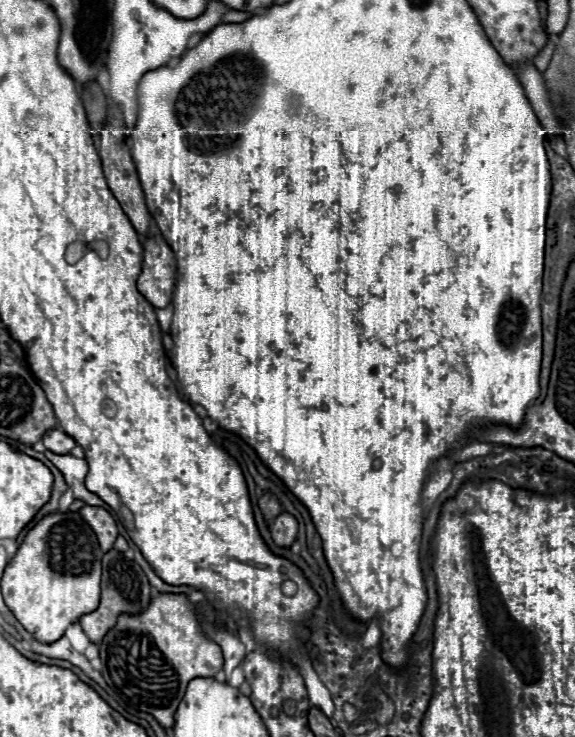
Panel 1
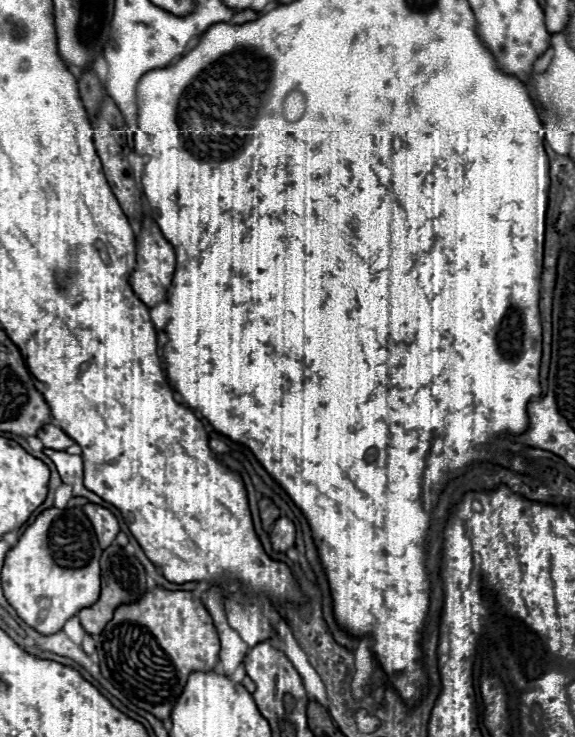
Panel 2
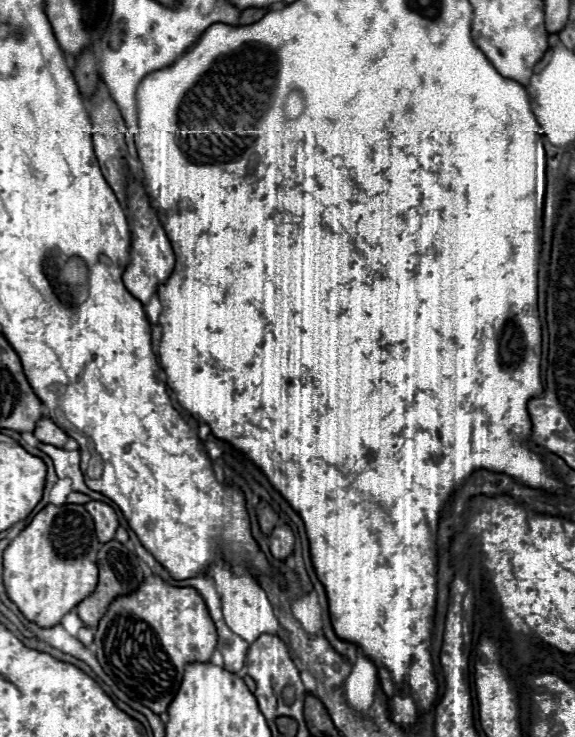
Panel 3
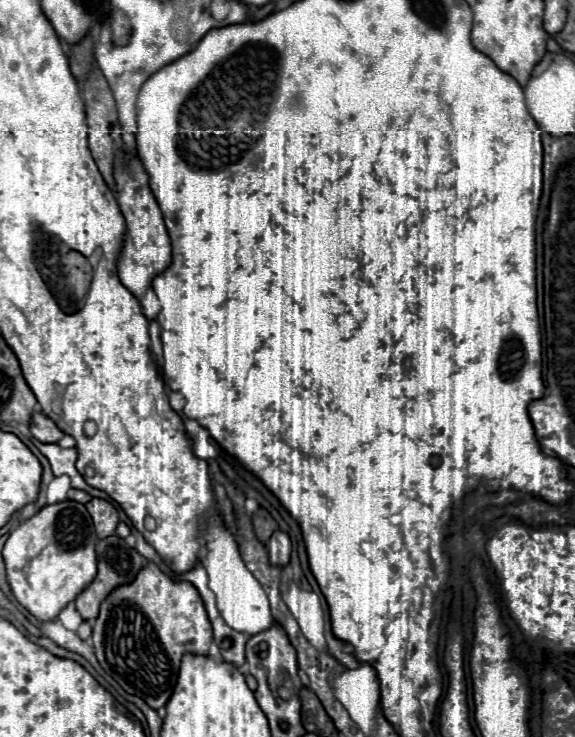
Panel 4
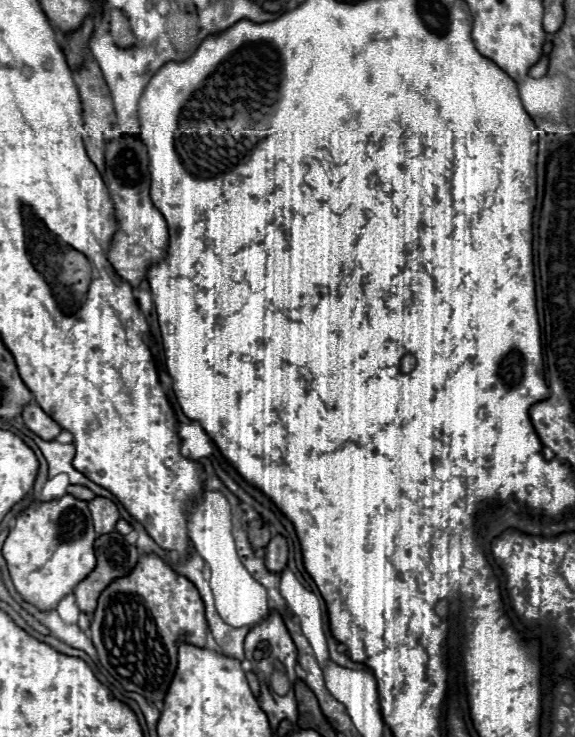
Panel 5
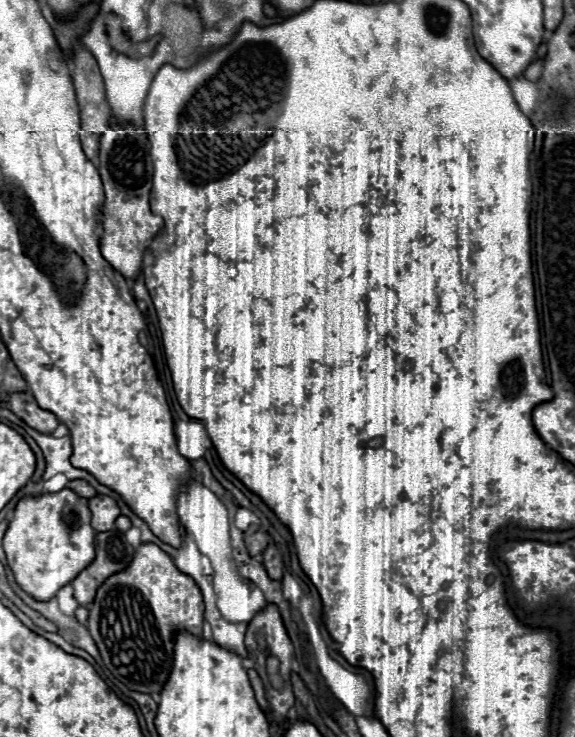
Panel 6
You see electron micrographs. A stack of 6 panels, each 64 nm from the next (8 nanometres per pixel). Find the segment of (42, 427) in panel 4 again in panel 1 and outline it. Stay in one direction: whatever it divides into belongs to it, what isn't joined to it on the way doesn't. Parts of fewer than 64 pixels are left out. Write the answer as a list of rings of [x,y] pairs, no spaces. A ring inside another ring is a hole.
[[[56,428],[46,432],[46,436],[42,436],[42,442],[48,450],[58,454],[68,454],[76,446],[76,442],[70,436],[66,436],[62,430],[56,430]]]

